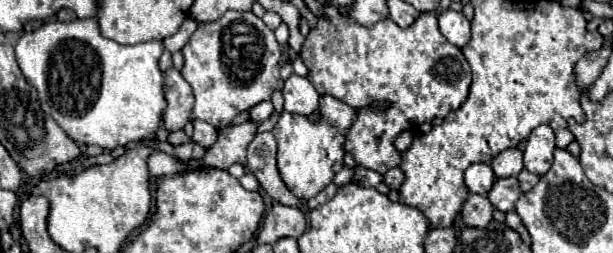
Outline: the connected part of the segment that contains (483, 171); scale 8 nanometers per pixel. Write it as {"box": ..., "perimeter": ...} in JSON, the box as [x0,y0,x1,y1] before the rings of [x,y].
{"box":[464,163,494,195],"perimeter":[[[476,163],[476,165],[470,165],[470,167],[464,171],[464,183],[466,183],[468,191],[478,193],[478,195],[486,195],[486,193],[492,189],[494,173],[492,173],[490,165],[486,165],[486,163]]]}

